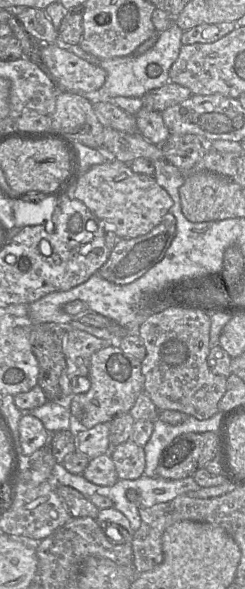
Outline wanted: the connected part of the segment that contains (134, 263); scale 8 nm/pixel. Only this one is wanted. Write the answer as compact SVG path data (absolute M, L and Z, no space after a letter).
M169 211L162 221L151 231L134 238L121 238L112 249L107 261L98 273L115 284L129 284L143 276L149 269L160 262L166 254L176 234L176 218Z

